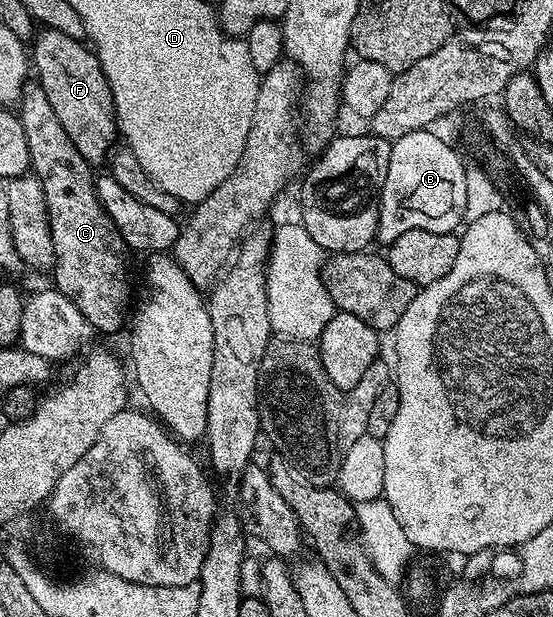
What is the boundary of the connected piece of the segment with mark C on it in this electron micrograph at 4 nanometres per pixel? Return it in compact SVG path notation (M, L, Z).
M38 81L23 84L17 114L21 129L25 129L25 142L29 145L31 171L45 195L55 254L54 290L69 297L69 301L85 313L96 332L119 331L123 323L125 327L132 302L131 287L127 284L128 252L119 230L97 197L96 176L91 175L92 164L83 159L81 153L77 153L77 145L69 141L69 133L65 133L61 121L57 121L57 113L53 113L53 105L49 105L49 97L45 97L45 89L41 89Z

